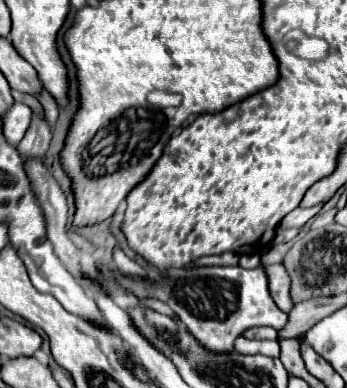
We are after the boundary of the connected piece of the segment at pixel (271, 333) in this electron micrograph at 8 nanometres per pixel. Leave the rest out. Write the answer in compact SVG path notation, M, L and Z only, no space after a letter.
M259 326L259 328L245 330L243 336L253 338L253 340L277 340L277 330L271 326Z

